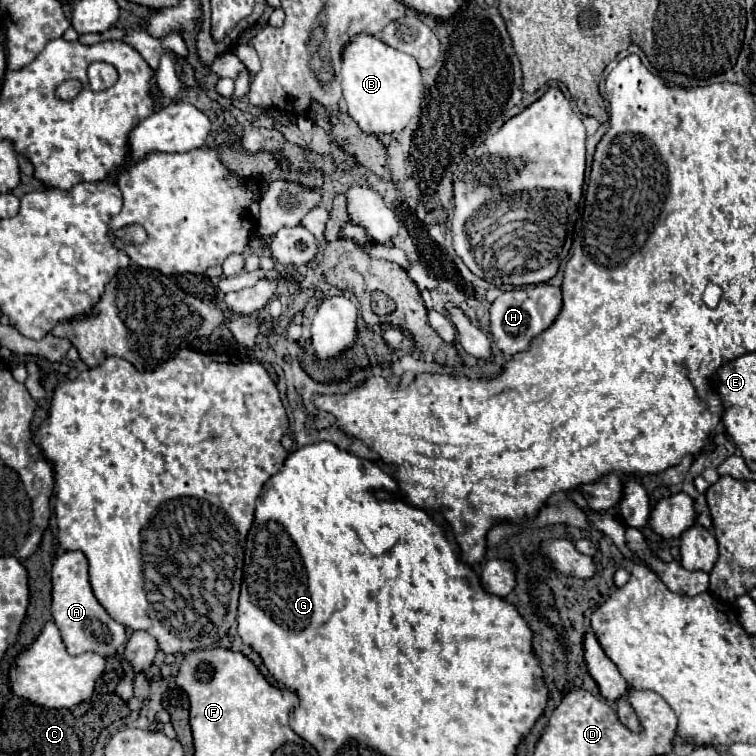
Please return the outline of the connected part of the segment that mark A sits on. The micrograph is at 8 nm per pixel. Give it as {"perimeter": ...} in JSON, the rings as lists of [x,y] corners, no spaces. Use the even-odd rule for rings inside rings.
{"perimeter":[[[80,550],[64,552],[52,566],[52,616],[70,654],[92,650],[108,658],[126,642],[126,628],[112,620],[104,606],[96,600],[88,580],[88,560]]]}

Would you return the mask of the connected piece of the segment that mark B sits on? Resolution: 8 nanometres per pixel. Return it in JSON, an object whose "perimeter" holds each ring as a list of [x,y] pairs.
{"perimeter":[[[366,32],[352,36],[350,42],[344,46],[342,92],[344,92],[344,102],[346,102],[348,114],[358,122],[358,126],[366,134],[374,134],[374,136],[394,134],[394,132],[404,130],[414,118],[420,116],[420,108],[422,108],[422,100],[424,100],[424,84],[422,84],[422,76],[420,76],[420,68],[418,68],[416,60],[412,56],[388,46],[378,36],[372,36]]]}

